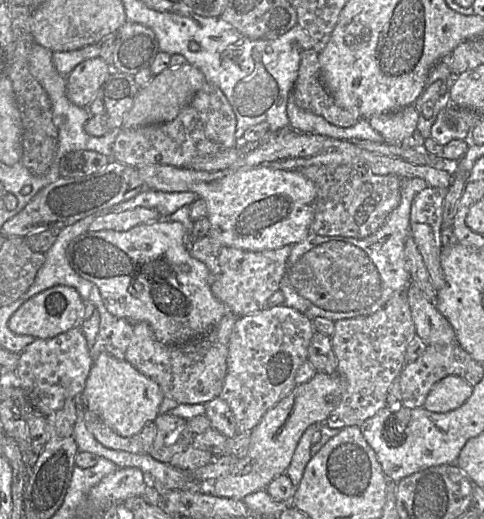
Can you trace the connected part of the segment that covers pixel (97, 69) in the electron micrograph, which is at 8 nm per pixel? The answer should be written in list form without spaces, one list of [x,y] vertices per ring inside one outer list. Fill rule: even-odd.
[[[101,57],[83,61],[66,77],[67,98],[74,105],[87,108],[112,71]]]

